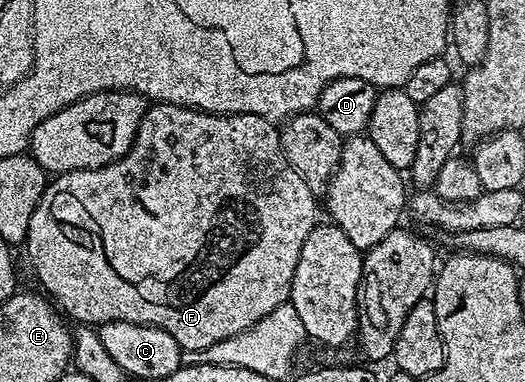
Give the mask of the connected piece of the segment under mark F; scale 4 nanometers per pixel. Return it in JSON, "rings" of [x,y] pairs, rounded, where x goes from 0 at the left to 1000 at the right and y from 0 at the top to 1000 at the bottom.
{"rings":[[[299,267],[276,285],[251,385],[225,421],[177,445],[109,455],[93,474],[72,545],[65,545],[65,565],[57,565],[50,647],[53,675],[61,683],[61,707],[70,733],[84,746],[82,767],[139,846],[183,859],[194,843],[240,838],[248,848],[299,853],[324,869],[324,880],[339,890],[345,916],[383,916],[491,848],[499,827],[514,827],[530,796],[554,783],[560,702],[568,702],[575,639],[583,639],[583,618],[590,618],[606,586],[602,529],[604,510],[596,508],[583,471],[575,471],[575,461],[568,461],[568,450],[545,419],[528,322],[482,298],[394,298],[352,277]]]}

